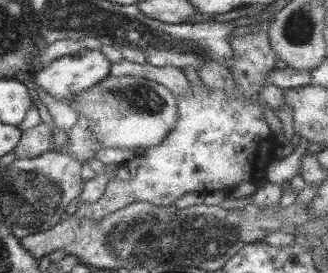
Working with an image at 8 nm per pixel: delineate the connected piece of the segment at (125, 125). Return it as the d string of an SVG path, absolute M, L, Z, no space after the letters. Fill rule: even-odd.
M107 75L105 79L100 80L92 87L86 88L84 91L77 91L69 100L71 107L73 103L77 105L75 111L78 117L86 116L95 140L98 140L104 148L129 148L134 150L137 148L147 149L160 145L176 122L177 107L176 97L162 84L157 84L152 80L139 76L111 76Z

